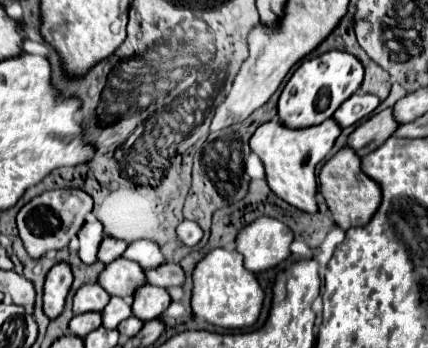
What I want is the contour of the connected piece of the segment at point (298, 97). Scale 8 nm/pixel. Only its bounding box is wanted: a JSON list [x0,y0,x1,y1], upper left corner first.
[278,51,364,129]

